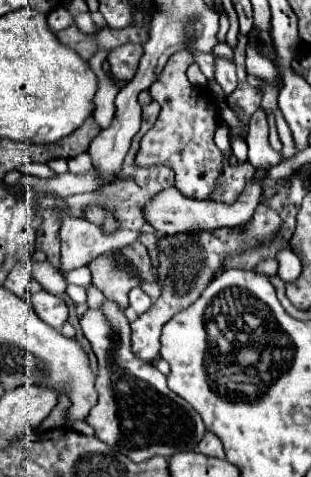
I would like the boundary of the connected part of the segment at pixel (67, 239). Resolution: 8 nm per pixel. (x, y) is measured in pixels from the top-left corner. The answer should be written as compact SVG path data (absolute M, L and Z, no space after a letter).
M54 195L54 199L58 201L58 205L54 207L58 219L60 219L60 239L62 239L62 271L70 271L70 269L76 269L76 267L82 267L82 265L88 265L92 259L96 259L98 255L104 255L104 253L110 253L114 249L122 249L130 243L134 243L138 239L138 233L132 231L132 229L122 229L122 231L116 231L114 235L106 235L102 233L102 229L98 229L96 225L84 221L82 217L76 217L74 213L70 213L70 207L66 205L66 201L58 195Z

